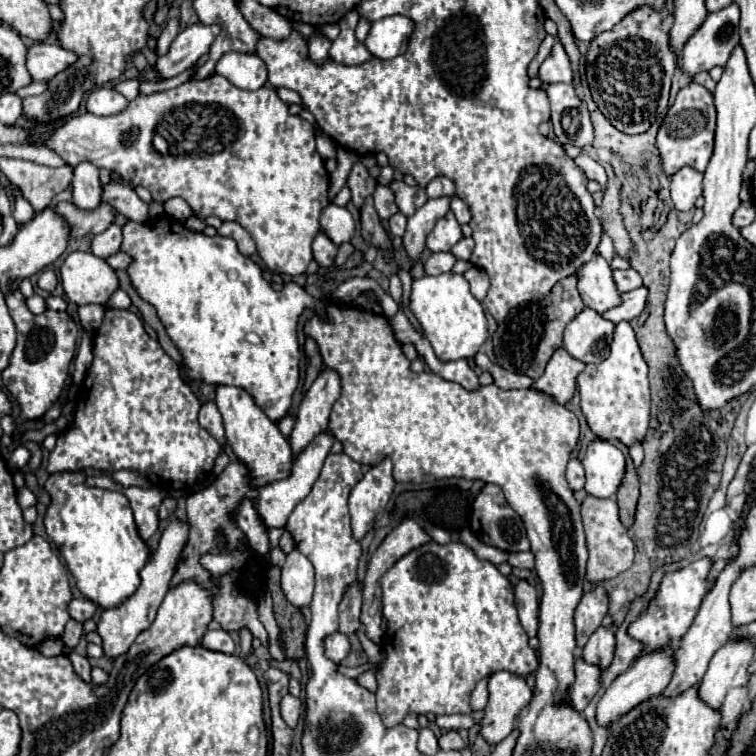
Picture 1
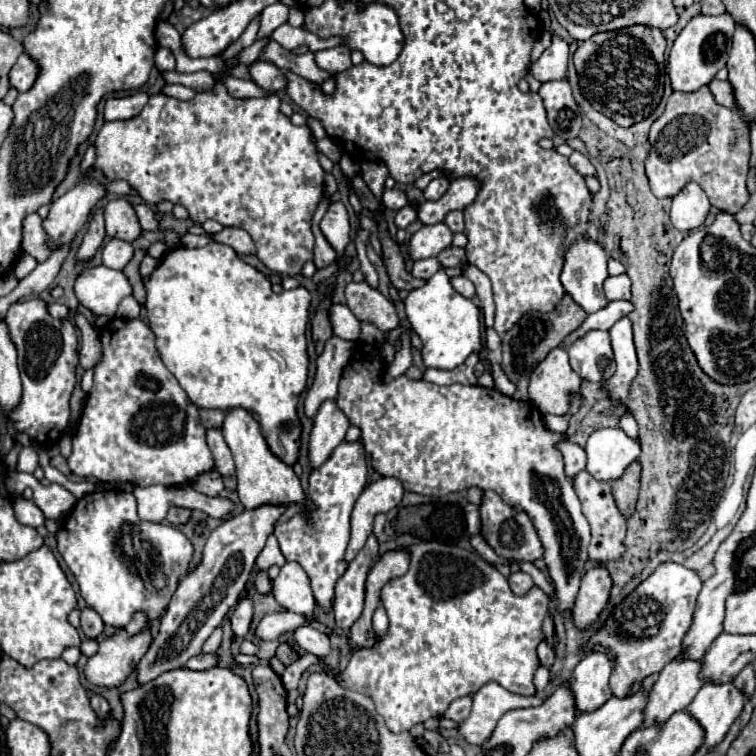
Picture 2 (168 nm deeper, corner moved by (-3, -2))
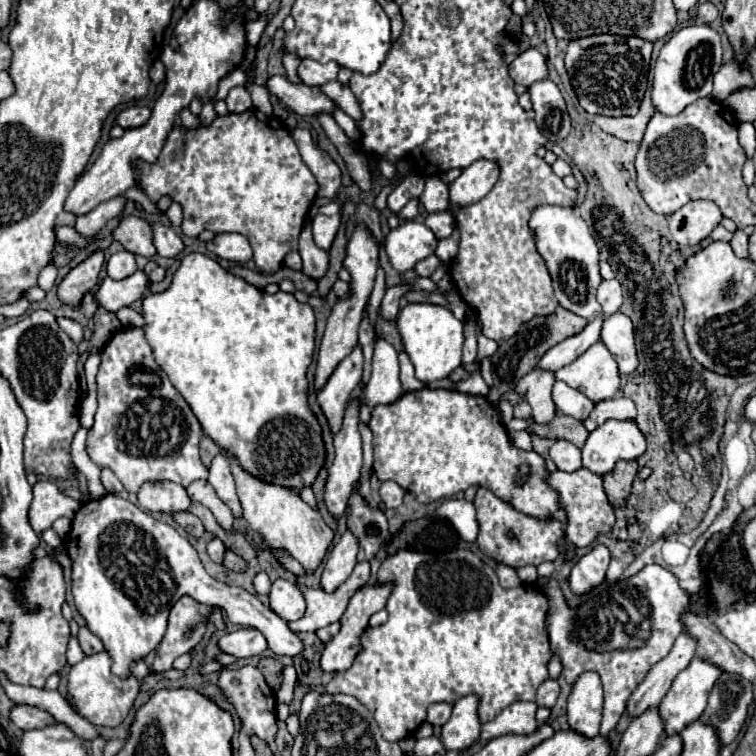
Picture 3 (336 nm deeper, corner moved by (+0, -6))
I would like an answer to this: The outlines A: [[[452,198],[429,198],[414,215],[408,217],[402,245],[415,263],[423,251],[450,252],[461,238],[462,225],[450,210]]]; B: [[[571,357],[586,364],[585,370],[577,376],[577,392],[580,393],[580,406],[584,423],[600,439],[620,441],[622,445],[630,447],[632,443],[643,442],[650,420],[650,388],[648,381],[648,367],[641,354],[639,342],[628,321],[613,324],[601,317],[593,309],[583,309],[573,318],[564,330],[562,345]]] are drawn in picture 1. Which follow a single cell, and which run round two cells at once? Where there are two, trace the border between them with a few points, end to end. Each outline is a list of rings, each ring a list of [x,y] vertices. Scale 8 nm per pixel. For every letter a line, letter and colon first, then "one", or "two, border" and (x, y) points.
A: two, border (450, 210), (434, 223), (426, 235), (424, 242), (426, 248)
B: two, border (615, 324), (608, 356), (600, 362), (586, 364)

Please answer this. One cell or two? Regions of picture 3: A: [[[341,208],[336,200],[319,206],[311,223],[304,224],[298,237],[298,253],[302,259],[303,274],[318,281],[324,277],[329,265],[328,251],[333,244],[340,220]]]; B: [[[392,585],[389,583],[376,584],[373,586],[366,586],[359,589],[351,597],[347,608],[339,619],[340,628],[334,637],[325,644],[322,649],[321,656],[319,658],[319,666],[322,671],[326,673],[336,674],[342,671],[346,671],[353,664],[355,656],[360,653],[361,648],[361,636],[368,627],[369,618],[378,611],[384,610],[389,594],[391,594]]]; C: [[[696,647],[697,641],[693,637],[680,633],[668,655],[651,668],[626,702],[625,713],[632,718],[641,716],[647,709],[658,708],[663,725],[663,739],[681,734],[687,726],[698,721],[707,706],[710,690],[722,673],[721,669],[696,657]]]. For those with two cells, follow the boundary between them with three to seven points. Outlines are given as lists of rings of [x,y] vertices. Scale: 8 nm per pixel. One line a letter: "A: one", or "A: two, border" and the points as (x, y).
A: two, border (311, 223), (313, 242), (327, 252)
B: one
C: two, border (694, 655), (673, 678), (667, 692), (660, 700), (658, 708)

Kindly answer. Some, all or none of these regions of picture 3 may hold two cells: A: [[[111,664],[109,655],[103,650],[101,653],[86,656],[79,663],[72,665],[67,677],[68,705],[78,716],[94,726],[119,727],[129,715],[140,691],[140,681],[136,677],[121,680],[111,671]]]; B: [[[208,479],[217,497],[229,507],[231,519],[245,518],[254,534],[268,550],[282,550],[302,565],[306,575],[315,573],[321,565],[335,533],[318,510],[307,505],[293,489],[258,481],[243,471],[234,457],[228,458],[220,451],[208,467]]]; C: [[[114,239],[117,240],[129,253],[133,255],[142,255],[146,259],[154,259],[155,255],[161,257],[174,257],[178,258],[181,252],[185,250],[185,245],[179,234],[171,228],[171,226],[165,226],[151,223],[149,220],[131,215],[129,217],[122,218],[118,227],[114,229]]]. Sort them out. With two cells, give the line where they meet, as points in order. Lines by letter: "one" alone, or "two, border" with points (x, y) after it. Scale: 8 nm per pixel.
A: one
B: two, border (228, 458), (235, 487), (242, 516)
C: two, border (152, 223), (152, 242), (158, 254)

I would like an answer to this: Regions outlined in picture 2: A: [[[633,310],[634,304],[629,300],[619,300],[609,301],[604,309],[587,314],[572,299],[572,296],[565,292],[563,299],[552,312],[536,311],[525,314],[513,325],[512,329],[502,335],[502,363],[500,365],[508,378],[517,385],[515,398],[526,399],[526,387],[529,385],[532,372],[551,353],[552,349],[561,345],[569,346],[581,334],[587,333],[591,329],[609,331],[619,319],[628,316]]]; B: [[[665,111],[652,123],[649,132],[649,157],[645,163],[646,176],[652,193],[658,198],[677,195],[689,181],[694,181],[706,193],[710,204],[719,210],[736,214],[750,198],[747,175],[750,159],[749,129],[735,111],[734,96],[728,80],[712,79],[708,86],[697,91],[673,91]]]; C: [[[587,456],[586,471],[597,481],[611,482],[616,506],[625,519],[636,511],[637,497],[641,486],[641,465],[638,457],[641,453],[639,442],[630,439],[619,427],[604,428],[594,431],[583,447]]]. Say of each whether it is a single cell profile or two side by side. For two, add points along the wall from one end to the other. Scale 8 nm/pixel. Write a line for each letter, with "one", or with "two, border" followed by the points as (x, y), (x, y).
A: two, border (587, 314), (575, 329), (562, 344)
B: two, border (706, 86), (720, 104), (734, 110)
C: two, border (637, 460), (634, 460), (618, 478), (611, 482)

